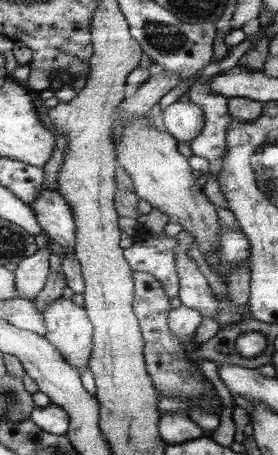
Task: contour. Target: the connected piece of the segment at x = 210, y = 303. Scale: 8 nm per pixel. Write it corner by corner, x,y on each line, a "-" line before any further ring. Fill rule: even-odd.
186,231
176,234
178,244
174,249
177,264
177,276
179,276
180,290
176,295
183,304
198,309
204,317
217,319
219,317
219,300
213,294
205,275
201,273
195,260
187,254
194,237

